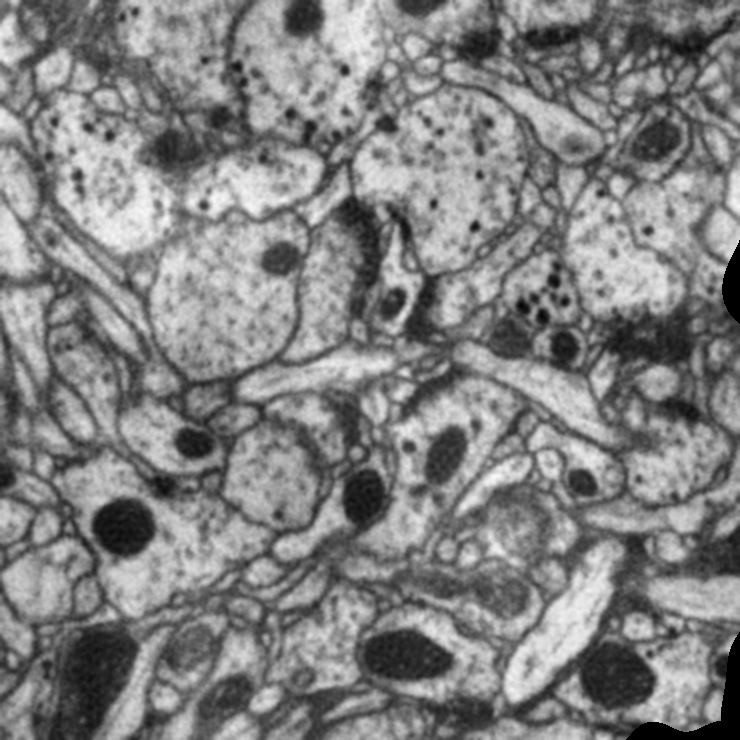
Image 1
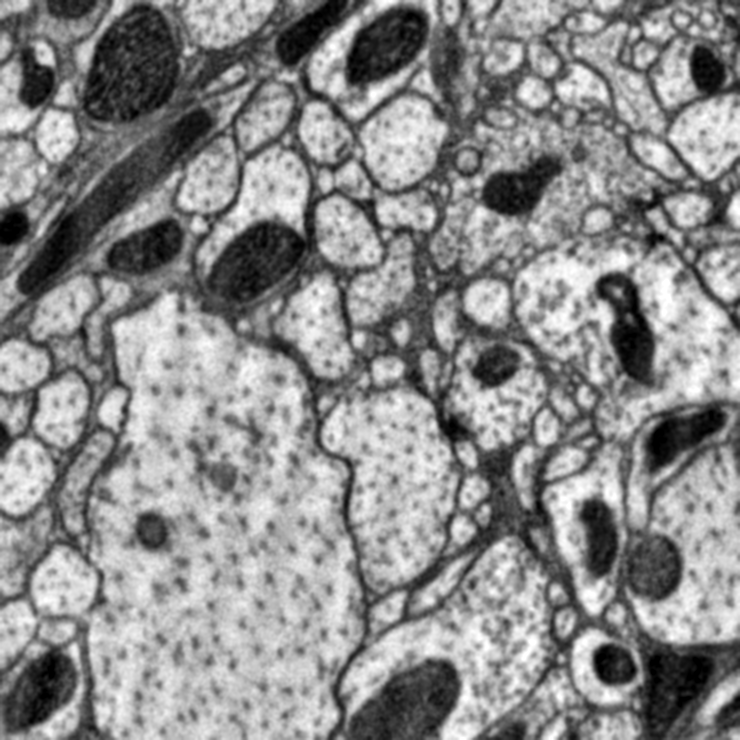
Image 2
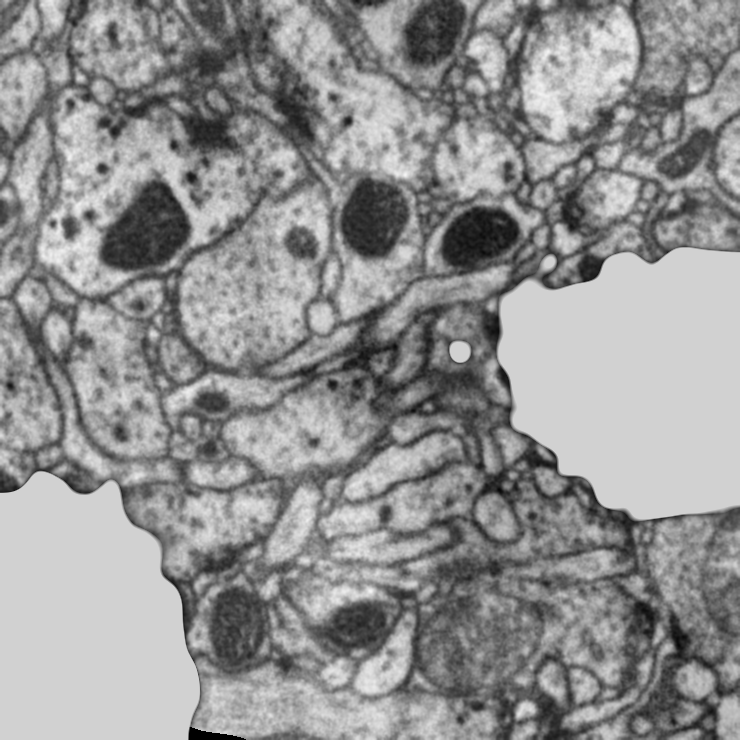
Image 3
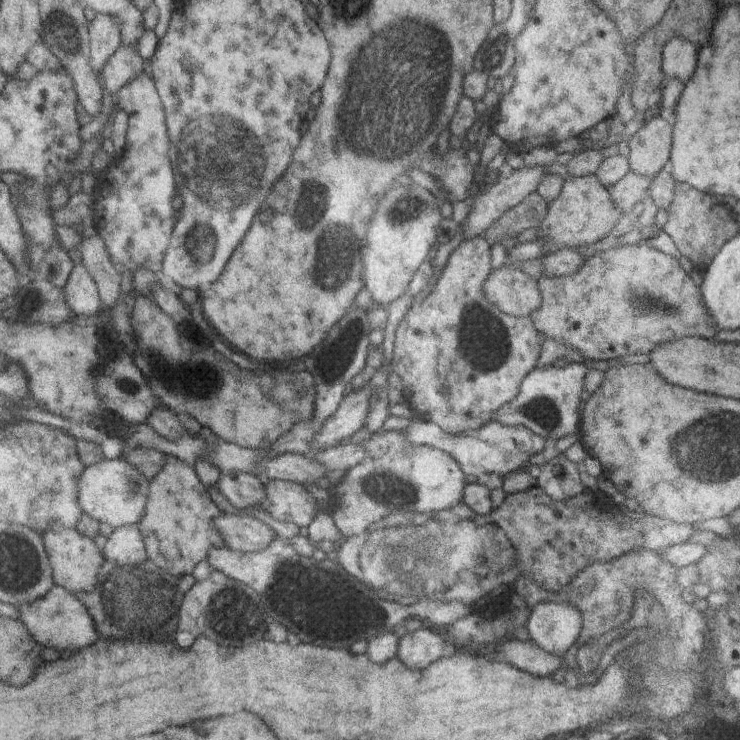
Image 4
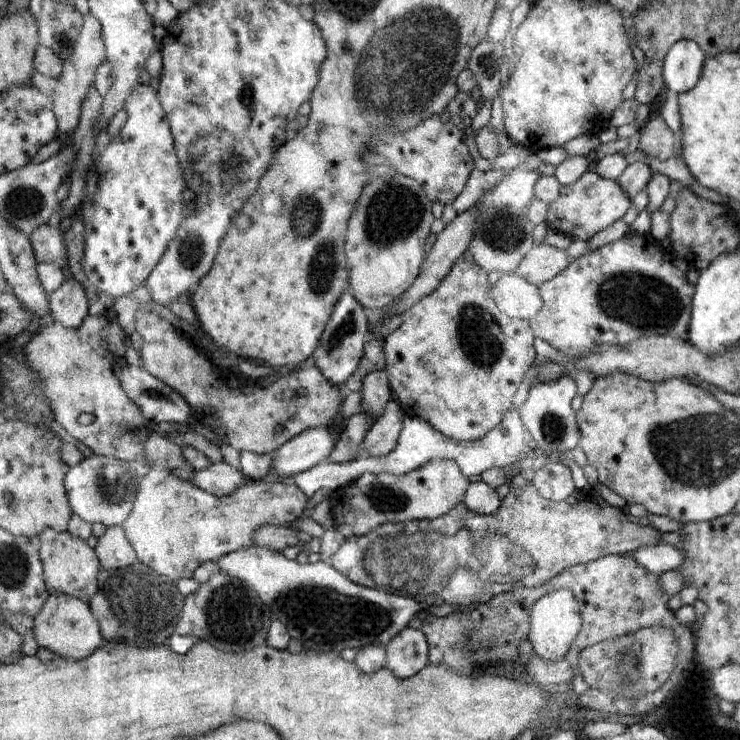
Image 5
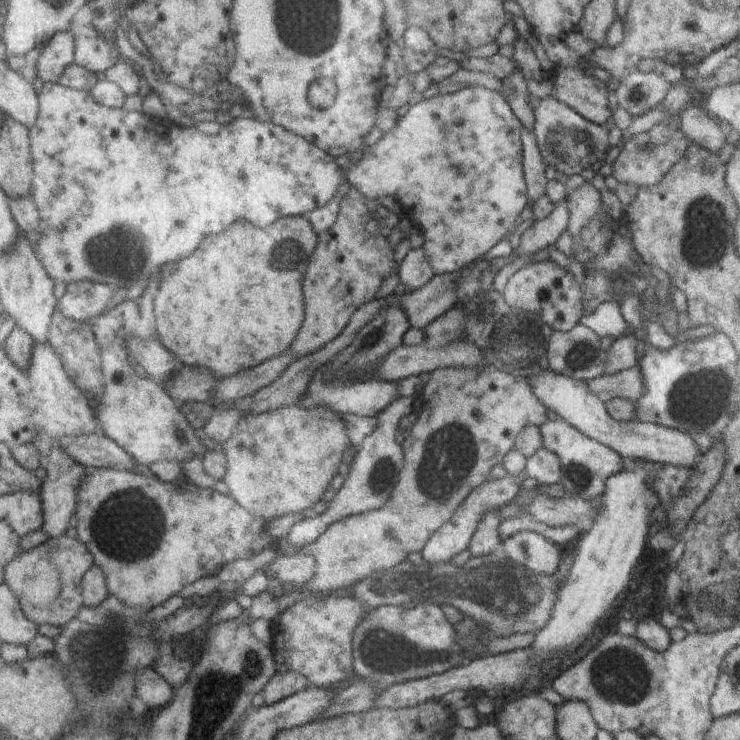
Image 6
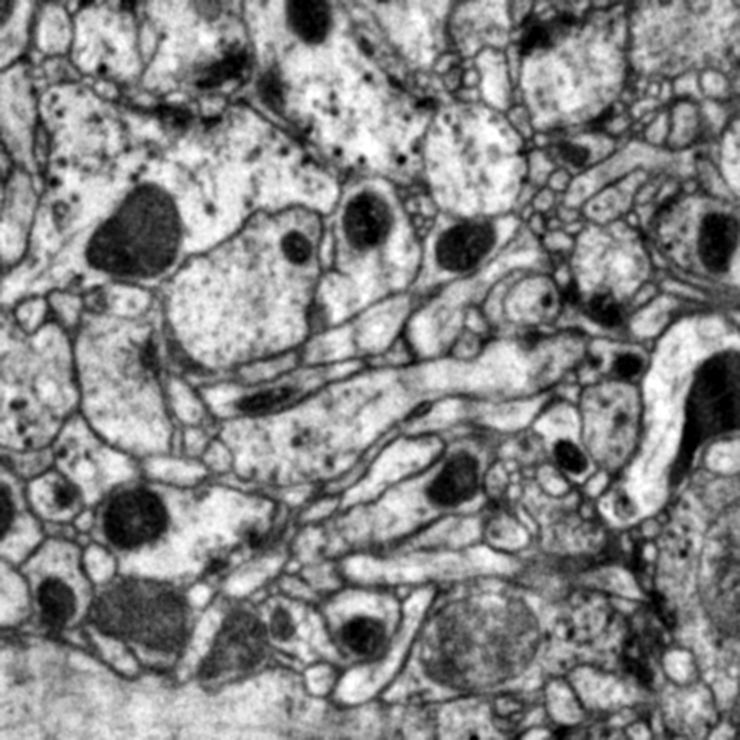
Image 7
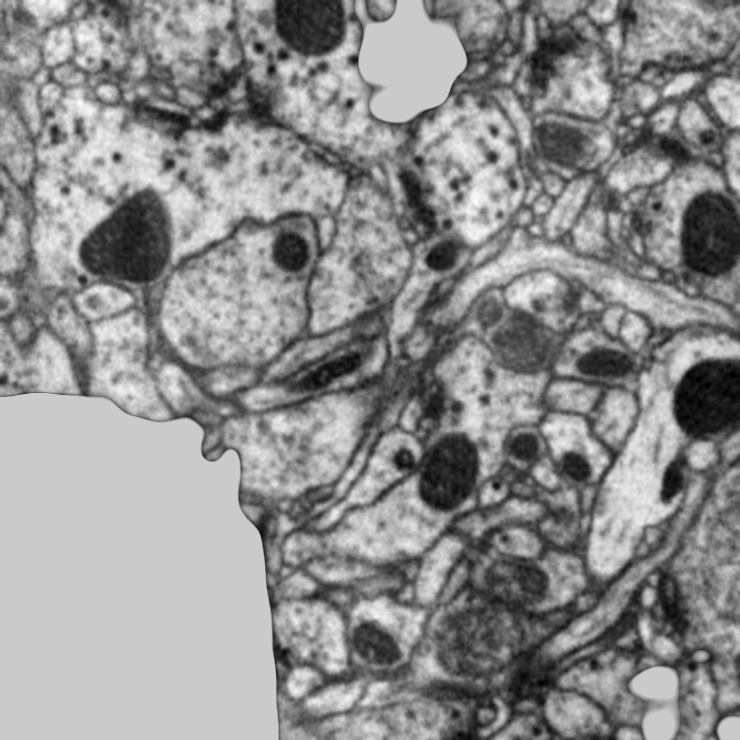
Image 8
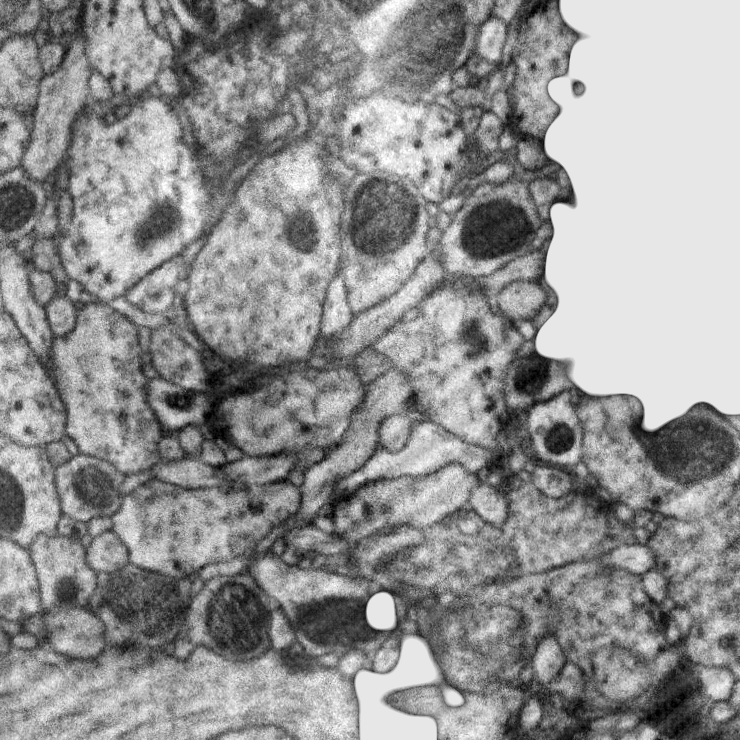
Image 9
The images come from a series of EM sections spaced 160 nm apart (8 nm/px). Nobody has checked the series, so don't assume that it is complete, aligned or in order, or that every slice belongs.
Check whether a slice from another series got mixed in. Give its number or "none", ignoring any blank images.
2

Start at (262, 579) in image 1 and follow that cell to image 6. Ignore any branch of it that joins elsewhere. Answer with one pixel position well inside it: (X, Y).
(298, 570)

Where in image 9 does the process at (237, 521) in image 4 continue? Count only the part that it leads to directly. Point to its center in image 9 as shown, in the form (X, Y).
(301, 539)

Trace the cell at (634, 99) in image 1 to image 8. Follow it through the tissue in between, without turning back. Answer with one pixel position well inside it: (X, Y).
(641, 98)

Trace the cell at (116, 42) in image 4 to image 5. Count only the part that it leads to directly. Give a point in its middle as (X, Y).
(69, 93)

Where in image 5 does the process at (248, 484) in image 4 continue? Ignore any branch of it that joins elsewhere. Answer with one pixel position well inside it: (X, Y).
(222, 479)

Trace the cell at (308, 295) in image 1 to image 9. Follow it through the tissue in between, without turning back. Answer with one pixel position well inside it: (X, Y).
(385, 219)

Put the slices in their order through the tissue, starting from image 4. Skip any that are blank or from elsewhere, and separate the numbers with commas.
4, 5, 9, 3, 7, 8, 6, 1

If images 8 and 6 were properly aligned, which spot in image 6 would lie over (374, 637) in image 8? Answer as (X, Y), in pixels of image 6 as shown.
(374, 637)

